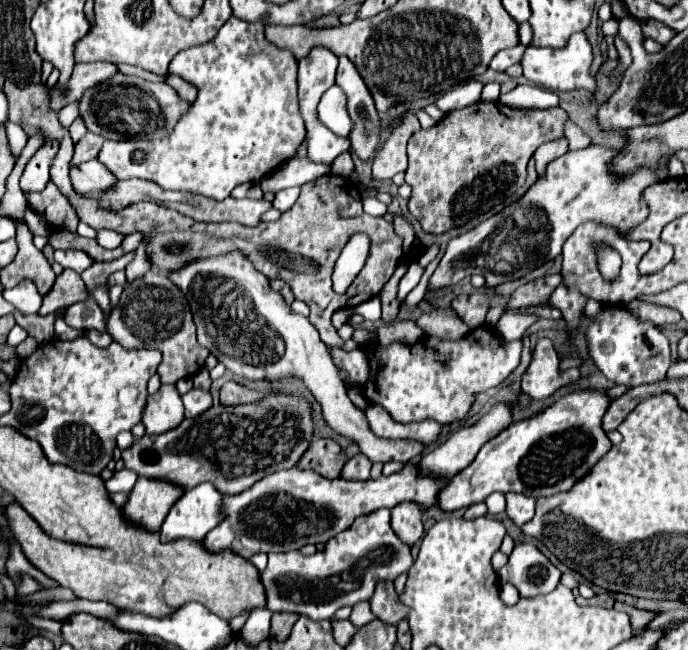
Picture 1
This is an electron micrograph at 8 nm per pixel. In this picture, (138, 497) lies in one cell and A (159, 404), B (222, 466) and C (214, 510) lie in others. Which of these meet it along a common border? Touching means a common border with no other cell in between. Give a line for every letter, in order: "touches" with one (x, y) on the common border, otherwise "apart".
A: apart
B: touches (163, 479)
C: touches (170, 508)

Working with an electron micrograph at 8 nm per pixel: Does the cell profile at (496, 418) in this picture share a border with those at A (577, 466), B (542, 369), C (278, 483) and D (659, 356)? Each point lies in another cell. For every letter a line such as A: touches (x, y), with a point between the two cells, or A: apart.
A: touches (478, 451)
B: apart
C: touches (429, 472)
D: apart

